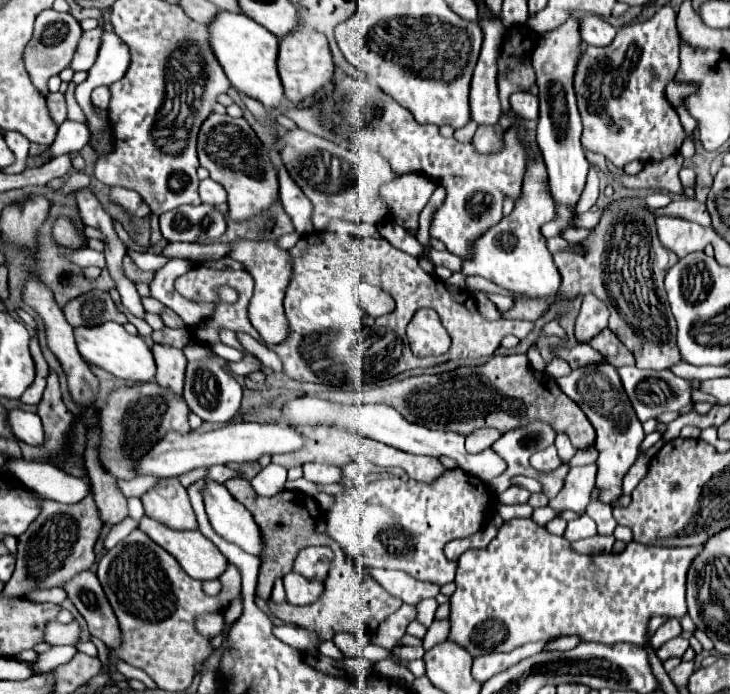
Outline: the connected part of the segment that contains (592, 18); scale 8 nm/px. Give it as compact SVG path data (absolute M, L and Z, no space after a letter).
M581 15L579 17L579 35L589 45L595 45L595 47L609 45L609 41L613 41L615 33L617 33L615 27L597 15Z

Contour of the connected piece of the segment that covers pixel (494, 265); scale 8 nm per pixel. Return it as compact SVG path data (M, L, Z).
M519 117L513 127L517 129L517 137L519 141L523 141L523 147L527 151L529 163L527 163L527 171L525 171L525 179L523 179L522 193L523 197L519 197L515 201L515 207L511 211L511 215L503 217L499 221L499 225L491 227L477 243L475 243L475 253L469 261L463 261L463 269L453 273L451 279L445 281L445 286L451 292L459 292L464 290L463 282L467 275L481 275L505 289L511 289L515 293L523 293L529 299L539 299L539 297L547 297L547 299L555 299L561 287L561 275L557 265L553 263L553 255L547 249L547 239L541 235L541 227L547 221L551 221L551 217L555 215L555 207L553 207L553 199L549 193L549 183L547 183L547 169L543 165L543 159L539 157L539 147L537 147L537 139L535 139L535 121L523 119Z

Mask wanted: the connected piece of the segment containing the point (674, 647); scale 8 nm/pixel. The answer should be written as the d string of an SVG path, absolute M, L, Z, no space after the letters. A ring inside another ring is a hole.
M675 637L675 639L669 639L667 643L663 643L663 645L659 647L657 655L659 655L661 661L665 661L665 659L669 659L669 657L683 657L683 653L685 653L687 647L689 647L689 641L687 641L687 639Z

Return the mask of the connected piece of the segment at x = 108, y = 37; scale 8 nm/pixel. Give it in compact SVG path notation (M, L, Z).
M105 33L103 41L101 41L99 57L97 57L95 65L89 69L89 77L75 89L75 99L87 115L89 129L93 135L101 133L107 127L107 121L99 119L91 111L91 103L89 103L91 91L99 85L111 85L111 83L119 81L119 77L123 77L127 73L129 65L131 65L131 53L129 53L129 47L125 45L125 41L121 37L115 37L115 33Z

